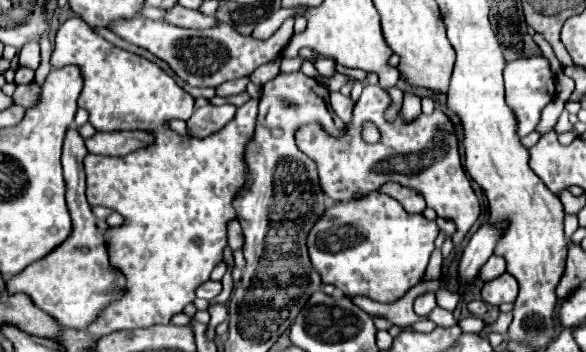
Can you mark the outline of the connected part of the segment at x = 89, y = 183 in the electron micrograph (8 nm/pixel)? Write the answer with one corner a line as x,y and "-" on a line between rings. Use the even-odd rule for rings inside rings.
68,18
54,40
54,50
50,56
52,68
62,68
68,64
80,66
84,88
78,98
78,106
90,114
90,124
98,132
118,132
118,130
144,130
154,136
154,144
130,152
128,156
110,158
110,156
86,156
86,198
90,204
106,206
124,216
120,228
110,228
106,234
114,238
106,240
110,254
110,264
120,270
126,278
124,296
112,306
102,310
102,330
106,334
114,330
132,330
148,328
154,324
168,324
170,318
186,304
194,300
194,290
210,278
212,268
222,260
222,250
226,246
226,224
236,218
232,200
244,186
244,146
252,138
258,98
250,98
236,110
236,118
228,122
216,134
210,134
206,140
180,136
170,128
170,120
188,120
192,116
194,98
182,90
164,70
154,62
112,46
98,34
90,30
82,18

